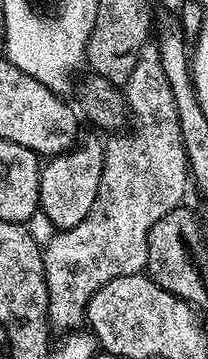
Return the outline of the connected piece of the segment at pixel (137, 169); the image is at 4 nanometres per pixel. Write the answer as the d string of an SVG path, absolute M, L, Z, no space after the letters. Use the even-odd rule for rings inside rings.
M148 43L141 47L137 67L133 67L133 75L129 75L125 86L125 96L131 133L123 131L106 138L101 187L97 187L97 199L89 215L85 215L77 227L56 232L43 249L43 274L49 299L47 320L62 331L75 331L84 324L89 299L93 299L95 292L105 287L105 283L121 275L133 275L146 270L147 240L153 223L157 223L161 215L180 208L184 204L187 185L189 189L189 170L181 139L181 123L177 119L177 103L173 103L173 87L169 87L169 79L165 79L165 71L161 67L158 44Z

